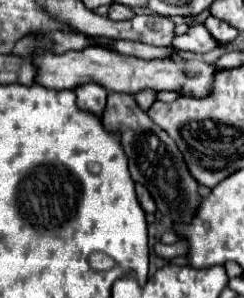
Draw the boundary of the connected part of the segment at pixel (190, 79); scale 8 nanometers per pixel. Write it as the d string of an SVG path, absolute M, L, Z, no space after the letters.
M87 47L83 51L69 51L63 55L33 55L35 63L39 67L37 71L37 83L51 89L75 89L83 83L97 83L113 93L127 93L135 95L143 89L153 91L175 91L181 97L195 97L203 99L211 95L213 89L213 77L217 73L215 67L199 61L199 59L187 59L187 61L175 61L175 59L137 59L129 55L121 55L103 47Z

